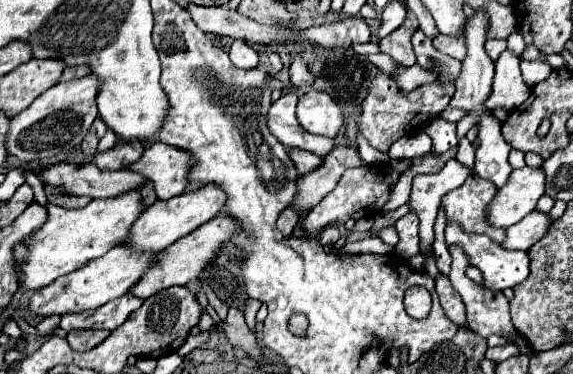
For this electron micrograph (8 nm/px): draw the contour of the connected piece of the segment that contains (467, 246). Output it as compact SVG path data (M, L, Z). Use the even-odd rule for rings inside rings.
M448 225L446 229L446 243L456 243L456 245L462 245L462 249L466 251L466 255L470 257L470 263L474 267L478 267L484 275L484 287L488 287L490 291L504 291L508 287L516 287L518 283L522 283L528 275L530 275L530 261L528 261L528 255L526 251L508 251L504 247L500 247L498 243L490 241L486 235L468 235L468 233L462 233L458 229L458 225ZM492 247L498 247L494 253L492 253Z

